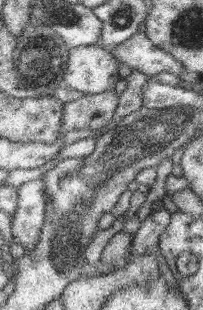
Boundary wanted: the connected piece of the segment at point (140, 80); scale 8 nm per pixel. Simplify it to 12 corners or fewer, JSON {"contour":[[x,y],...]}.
{"contour":[[132,69],[119,94],[112,120],[114,128],[126,115],[143,106],[142,87],[149,77]]}

